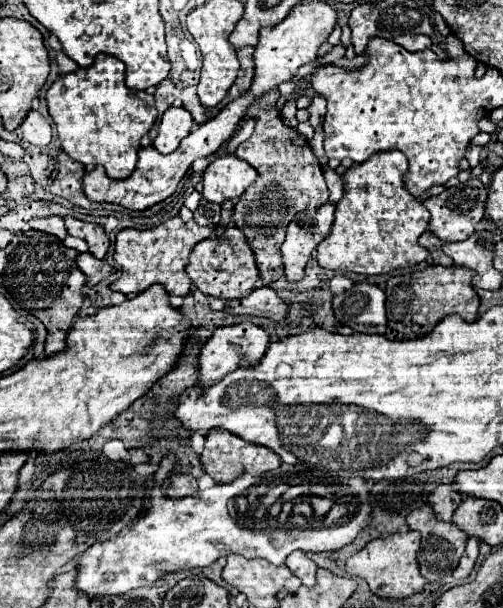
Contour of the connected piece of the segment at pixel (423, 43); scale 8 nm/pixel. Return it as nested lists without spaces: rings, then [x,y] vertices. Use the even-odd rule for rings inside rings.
[[[400,35],[394,41],[402,45],[406,51],[422,51],[432,47],[432,39],[428,35]]]

